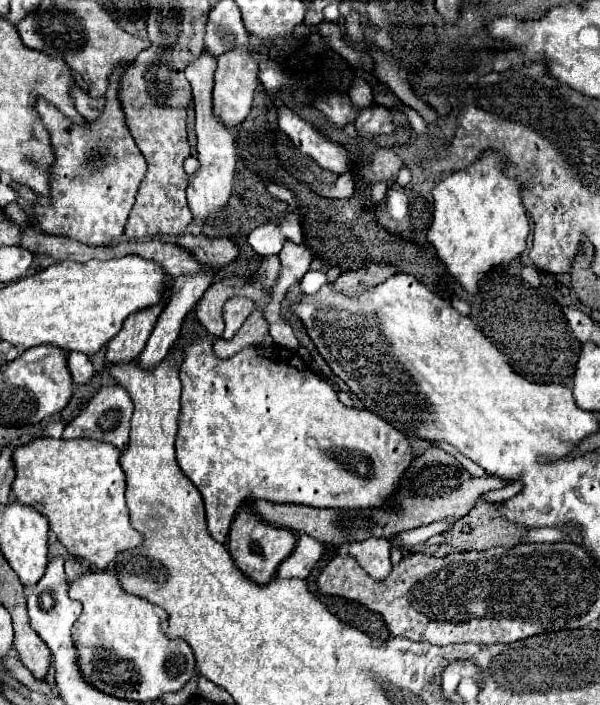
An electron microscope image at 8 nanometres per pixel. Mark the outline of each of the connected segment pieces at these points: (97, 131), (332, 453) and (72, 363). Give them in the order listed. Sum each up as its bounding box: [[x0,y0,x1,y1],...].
[[35,70,147,246],[175,338,415,544],[69,354,93,384]]

